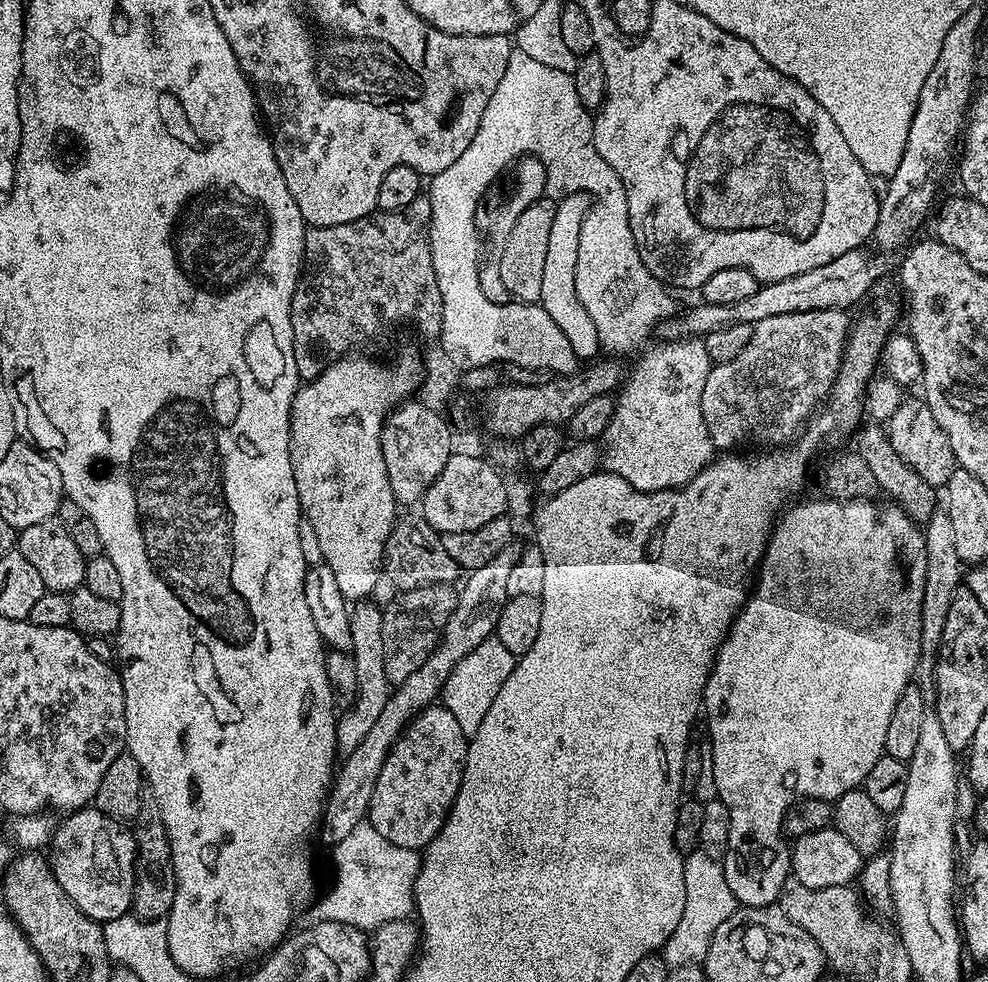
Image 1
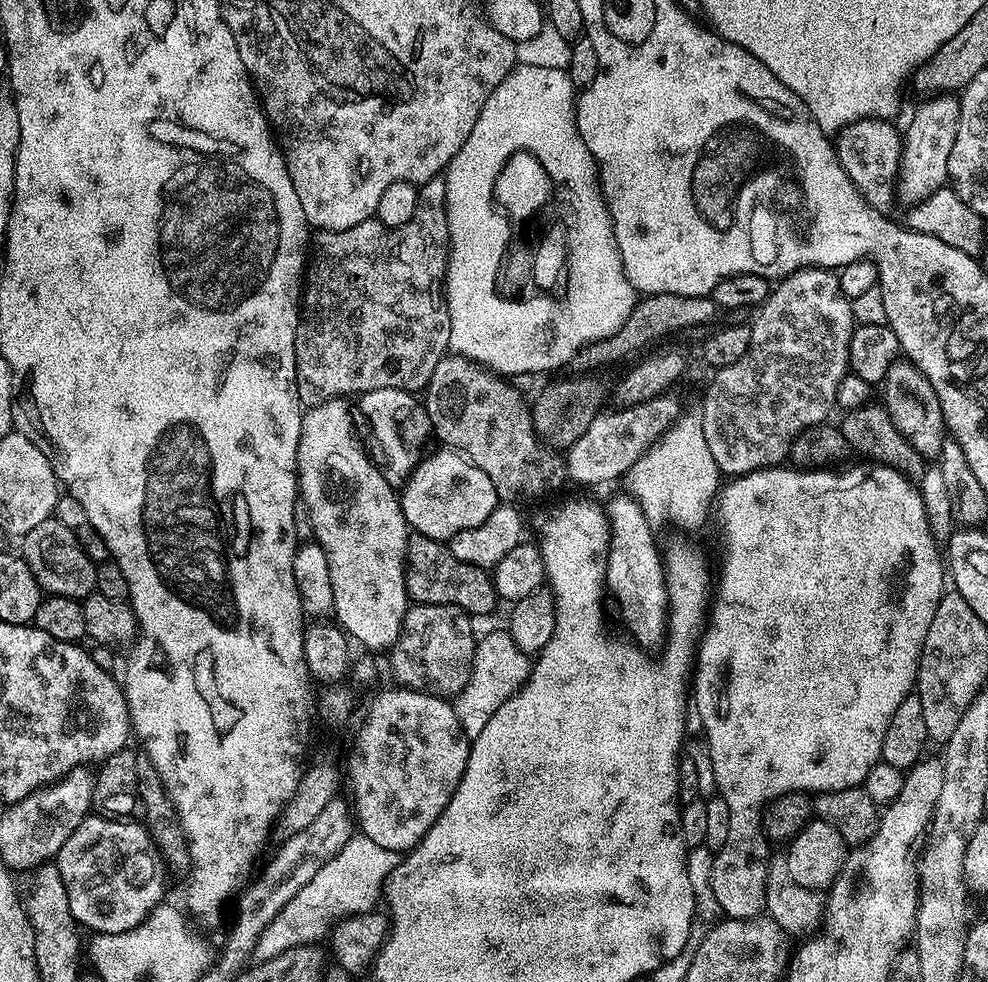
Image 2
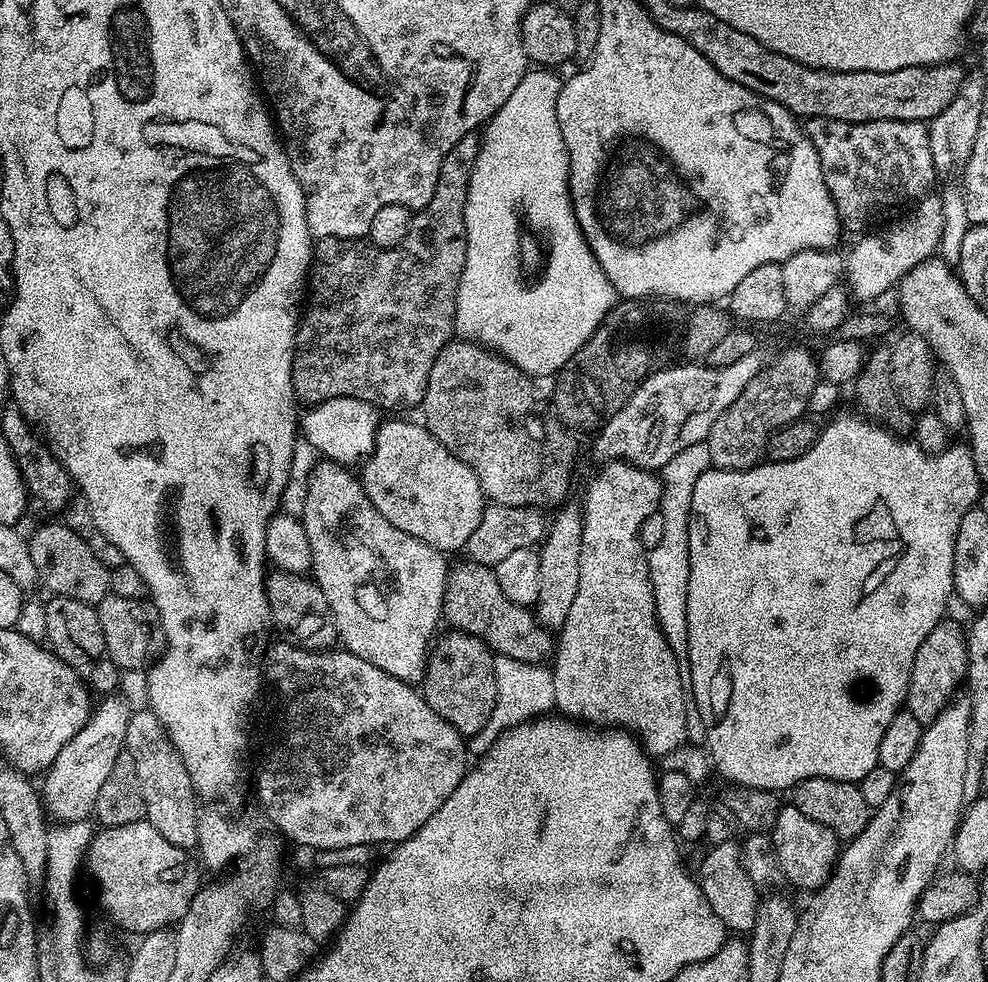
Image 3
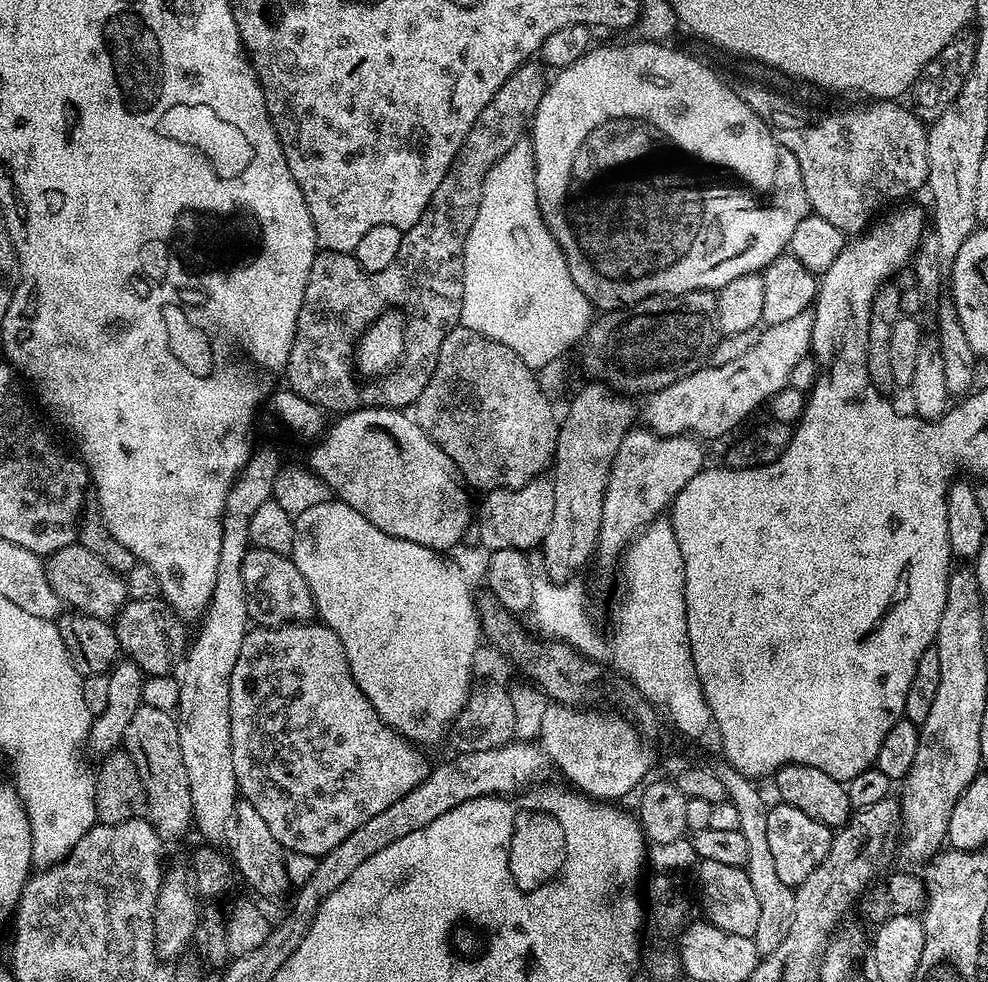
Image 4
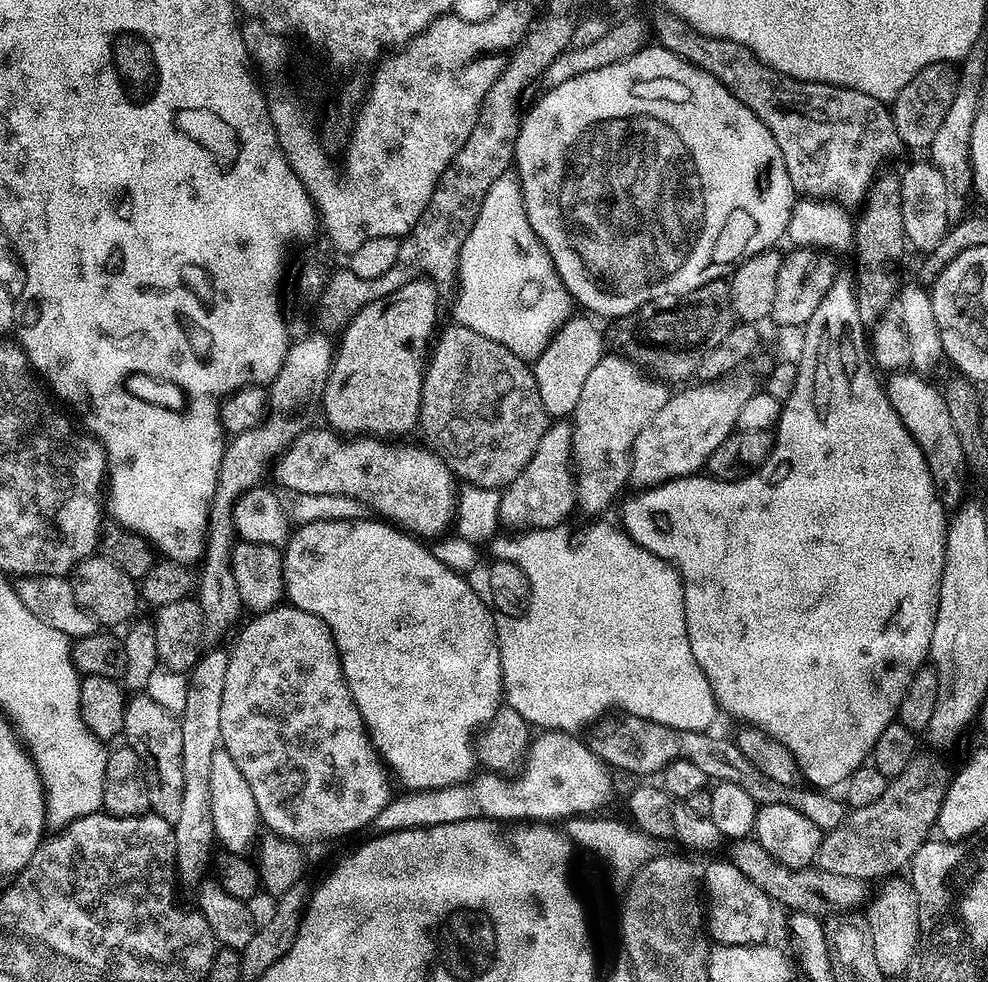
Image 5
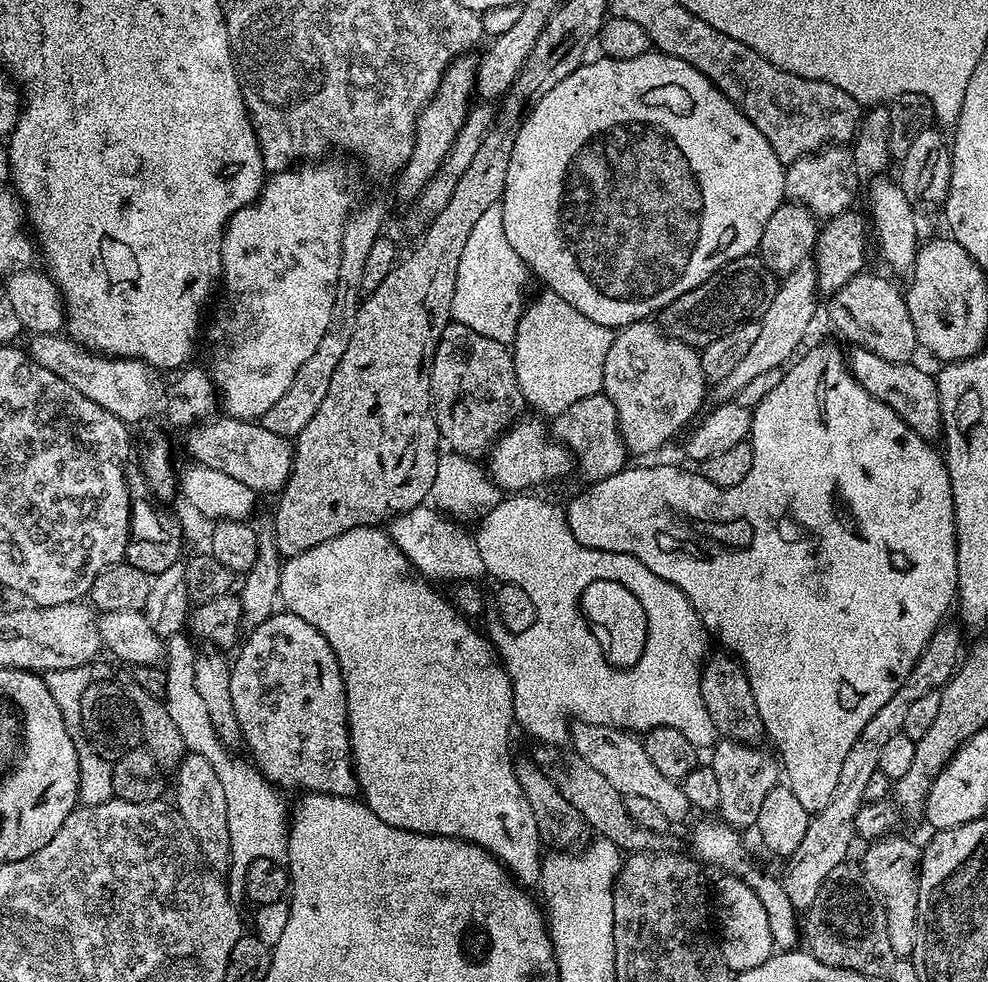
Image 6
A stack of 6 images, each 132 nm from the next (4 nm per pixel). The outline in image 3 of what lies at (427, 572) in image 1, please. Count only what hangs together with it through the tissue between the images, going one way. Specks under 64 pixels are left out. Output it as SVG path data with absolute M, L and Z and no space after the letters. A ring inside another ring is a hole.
M462 560L449 569L442 618L451 629L477 636L495 655L541 663L554 648L551 633L535 618L533 611L523 604L511 602L503 593L495 569L473 560Z

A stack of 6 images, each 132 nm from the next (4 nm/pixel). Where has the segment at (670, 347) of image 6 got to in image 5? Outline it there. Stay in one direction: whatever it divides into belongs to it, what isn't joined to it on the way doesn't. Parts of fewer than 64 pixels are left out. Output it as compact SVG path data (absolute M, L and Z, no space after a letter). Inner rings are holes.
M615 355L601 356L598 366L590 370L574 413L572 454L578 469L579 511L604 512L615 502L616 495L618 500L625 491L624 483L632 480L632 447L638 434L666 406L670 395L667 383L653 378L627 356Z

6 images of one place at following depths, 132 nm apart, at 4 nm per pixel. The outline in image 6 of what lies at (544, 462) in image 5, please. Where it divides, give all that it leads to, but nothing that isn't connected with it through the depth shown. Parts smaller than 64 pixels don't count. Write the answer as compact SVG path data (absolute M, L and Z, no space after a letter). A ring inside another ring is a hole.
M603 394L578 398L574 406L566 406L562 414L551 417L550 432L559 443L574 454L578 472L585 476L585 481L595 482L602 478L610 478L610 474L618 474L626 467L626 449L620 427L616 424L614 402Z

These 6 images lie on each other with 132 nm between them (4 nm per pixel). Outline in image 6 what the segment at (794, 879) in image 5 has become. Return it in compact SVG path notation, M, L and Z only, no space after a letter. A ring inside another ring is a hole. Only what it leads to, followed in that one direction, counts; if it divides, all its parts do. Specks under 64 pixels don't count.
M540 744L537 749L536 753L531 753L530 758L539 766L542 774L546 774L546 778L550 778L550 782L554 782L558 794L562 794L562 798L566 798L566 802L570 802L570 806L574 806L574 810L578 810L585 825L591 831L592 828L596 831L597 837L614 842L628 854L637 852L675 853L680 848L680 840L678 837L672 836L673 834L656 832L654 829L646 829L640 824L636 824L627 812L625 797L621 796L618 790L614 790L614 786L610 786L610 782L606 782L606 778L602 774L598 774L598 770L594 770L594 766L590 766L590 762L586 762L586 758L582 758L582 754L573 752L571 747L554 744Z

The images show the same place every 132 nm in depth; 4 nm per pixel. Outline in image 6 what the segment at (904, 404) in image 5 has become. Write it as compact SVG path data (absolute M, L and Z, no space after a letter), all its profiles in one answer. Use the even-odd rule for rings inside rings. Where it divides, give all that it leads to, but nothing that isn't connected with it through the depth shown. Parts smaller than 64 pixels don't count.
M853 347L846 356L848 371L864 389L878 402L890 406L906 426L910 426L924 440L935 441L942 432L942 410L938 402L938 386L935 375L924 368L919 368L916 362L903 364L902 362L890 362L886 358L878 358L865 348Z

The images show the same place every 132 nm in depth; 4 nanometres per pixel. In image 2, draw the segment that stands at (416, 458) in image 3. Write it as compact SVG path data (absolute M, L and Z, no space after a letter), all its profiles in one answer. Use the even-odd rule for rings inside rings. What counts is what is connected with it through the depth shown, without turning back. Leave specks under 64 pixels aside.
M439 450L423 457L404 481L399 493L400 505L409 529L426 538L450 541L458 530L470 530L470 526L482 526L497 506L496 491L468 459L459 452Z

